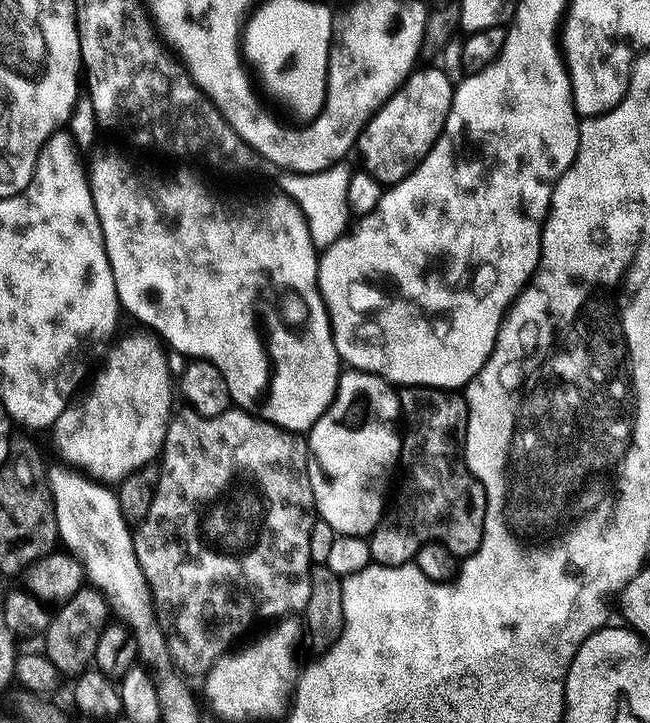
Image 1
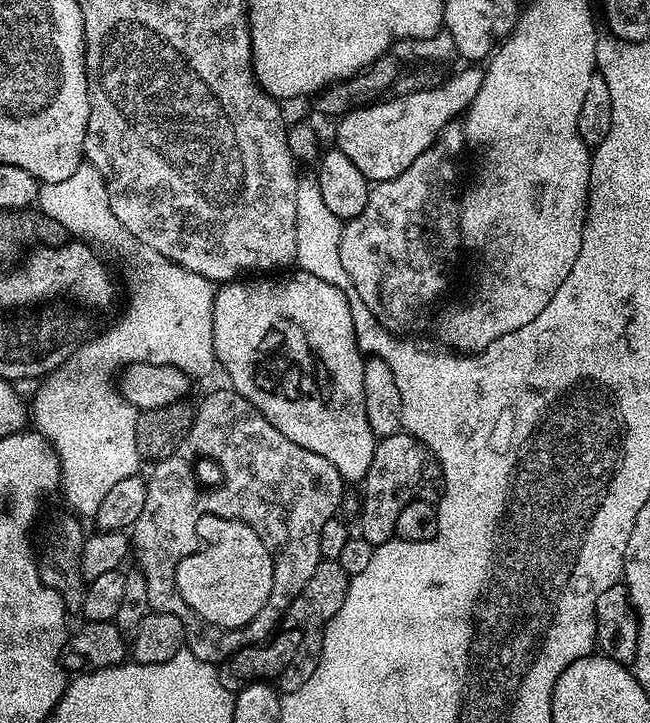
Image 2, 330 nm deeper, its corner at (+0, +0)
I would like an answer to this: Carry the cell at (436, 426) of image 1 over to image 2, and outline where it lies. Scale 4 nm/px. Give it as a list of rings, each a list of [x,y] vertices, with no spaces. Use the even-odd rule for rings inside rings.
[[[401,430],[395,436],[383,437],[376,445],[376,457],[372,460],[370,470],[364,476],[363,487],[368,487],[368,493],[362,496],[362,511],[359,513],[358,532],[368,532],[376,540],[376,520],[381,520],[386,514],[384,508],[384,492],[380,487],[384,480],[393,488],[392,496],[397,505],[408,504],[412,500],[432,498],[437,495],[438,485],[442,480],[440,465],[436,463],[436,457],[431,455],[427,448],[414,436]]]

